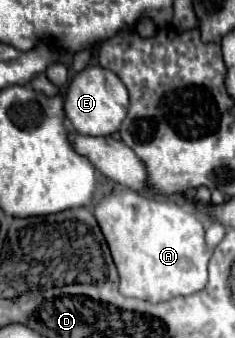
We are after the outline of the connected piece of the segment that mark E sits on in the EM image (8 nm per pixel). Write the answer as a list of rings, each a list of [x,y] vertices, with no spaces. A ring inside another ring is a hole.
[[[90,65],[74,75],[64,95],[64,113],[70,119],[72,127],[84,135],[112,135],[118,131],[128,109],[128,91],[124,83],[110,71],[100,65]]]

